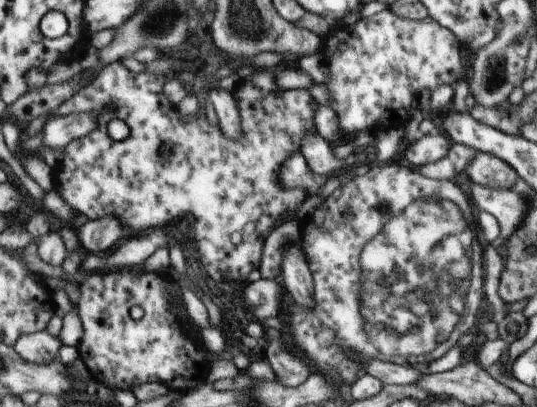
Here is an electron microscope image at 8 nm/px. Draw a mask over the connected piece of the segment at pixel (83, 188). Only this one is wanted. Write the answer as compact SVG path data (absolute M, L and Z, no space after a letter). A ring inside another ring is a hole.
M122 61L110 64L98 76L78 96L53 112L56 117L74 112L98 112L100 116L98 132L70 142L64 150L61 166L54 169L54 184L65 201L92 220L118 216L127 236L130 232L160 228L168 224L173 215L188 210L195 216L196 241L201 262L208 275L216 282L226 281L227 278L244 280L254 268L258 268L264 238L270 234L276 218L282 212L286 214L292 211L296 214L309 196L302 189L292 188L288 194L288 188L280 188L278 168L292 156L292 152L298 152L306 132L316 132L316 125L312 122L318 107L316 100L312 100L306 89L278 88L276 75L258 69L234 88L233 95L239 105L243 134L238 140L230 140L218 126L212 128L210 124L208 132L206 116L194 117L190 122L182 120L178 110L162 92L164 76L132 72ZM114 119L124 120L129 128L129 135L123 140L114 140L108 134L108 124ZM164 142L170 142L174 150L168 162L160 158L158 150ZM246 224L252 224L252 232L244 230Z

